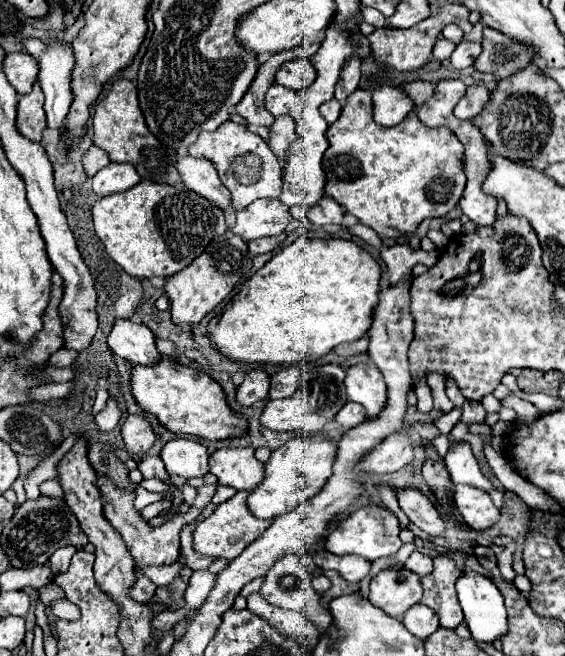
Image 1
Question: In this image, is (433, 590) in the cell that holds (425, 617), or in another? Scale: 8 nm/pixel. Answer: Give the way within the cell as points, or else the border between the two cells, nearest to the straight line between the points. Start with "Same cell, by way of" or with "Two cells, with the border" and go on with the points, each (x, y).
Two cells, with the border (420, 603), (429, 606), (430, 608), (432, 608), (432, 610), (434, 610), (434, 612), (436, 612), (439, 618), (439, 627)

